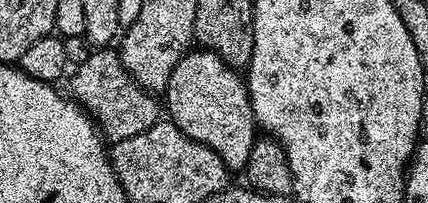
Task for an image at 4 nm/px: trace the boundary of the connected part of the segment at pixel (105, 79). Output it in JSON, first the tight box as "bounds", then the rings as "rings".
{"bounds":[71,49,161,143],"rings":[[[93,49],[86,56],[86,60],[82,60],[71,71],[71,78],[72,101],[77,102],[92,117],[97,130],[109,143],[130,140],[130,136],[138,136],[138,132],[146,132],[155,122],[161,121],[161,103],[159,101],[156,103],[152,99],[155,97],[137,85],[136,81],[129,76],[115,49]]]}

